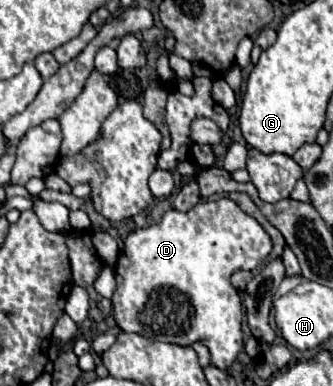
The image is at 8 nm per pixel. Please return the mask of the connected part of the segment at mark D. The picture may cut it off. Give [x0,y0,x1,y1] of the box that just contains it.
[111,198,271,370]

